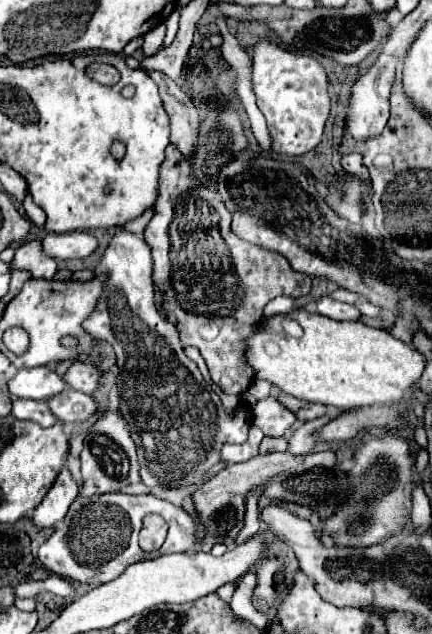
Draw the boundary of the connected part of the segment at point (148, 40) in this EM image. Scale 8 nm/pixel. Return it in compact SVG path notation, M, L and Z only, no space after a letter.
M160 24L158 28L154 28L152 32L148 32L148 34L144 36L142 50L144 50L144 54L146 54L146 56L152 56L152 54L156 54L156 52L160 50L162 40L164 40L164 34L166 34L166 26L164 26L164 24Z

